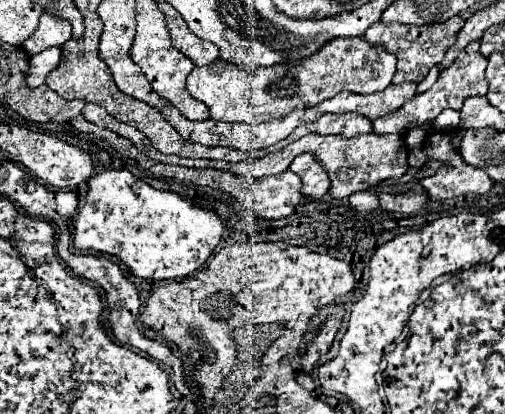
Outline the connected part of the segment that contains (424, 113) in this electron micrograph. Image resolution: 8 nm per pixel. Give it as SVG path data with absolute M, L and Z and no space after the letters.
M473 41L469 43L469 47L465 47L459 57L453 61L451 67L443 69L437 83L425 91L425 93L417 93L413 95L405 107L399 107L397 111L393 111L391 115L385 115L381 119L375 119L373 121L373 131L375 133L405 133L407 129L413 129L413 127L421 127L421 125L427 125L431 123L443 109L461 109L463 107L463 101L465 97L471 97L471 95L485 95L487 93L487 81L485 81L485 67L487 67L487 59L479 53L479 41Z

